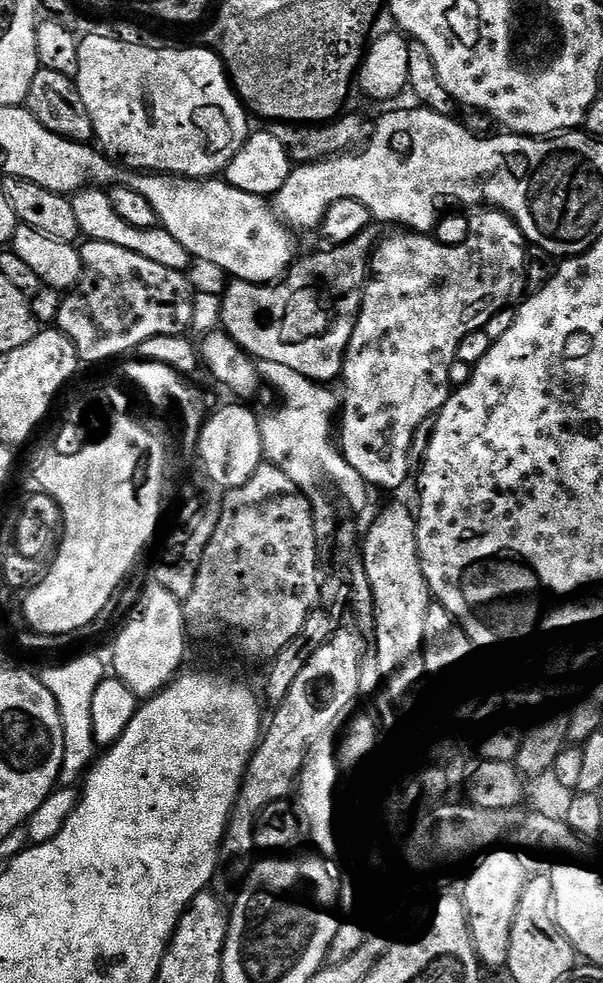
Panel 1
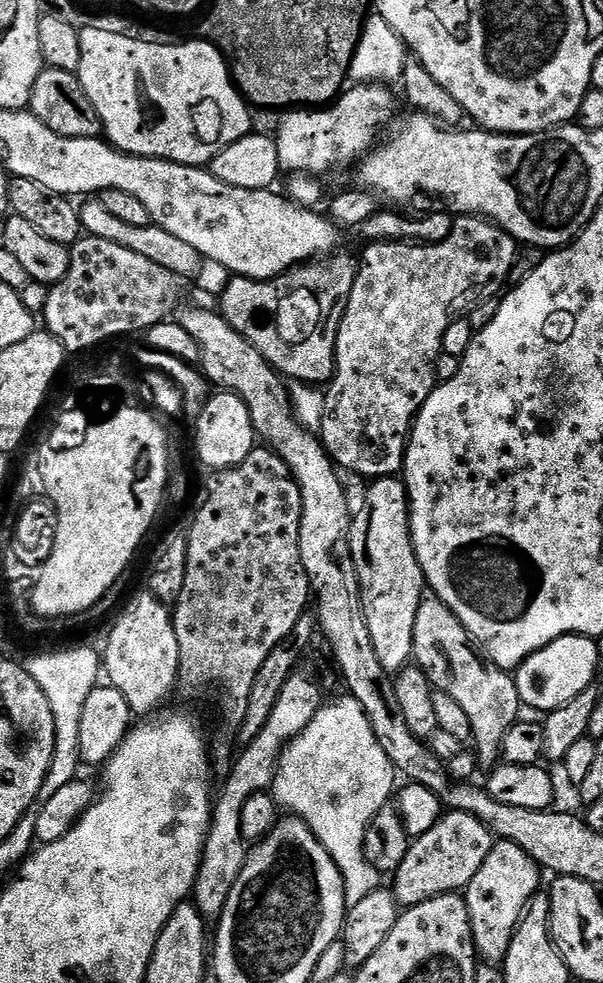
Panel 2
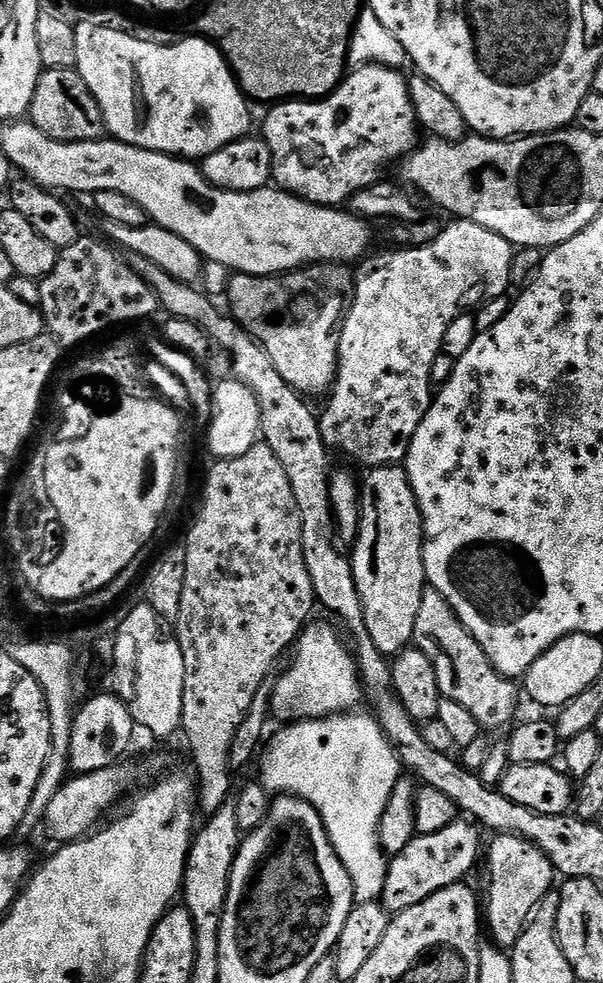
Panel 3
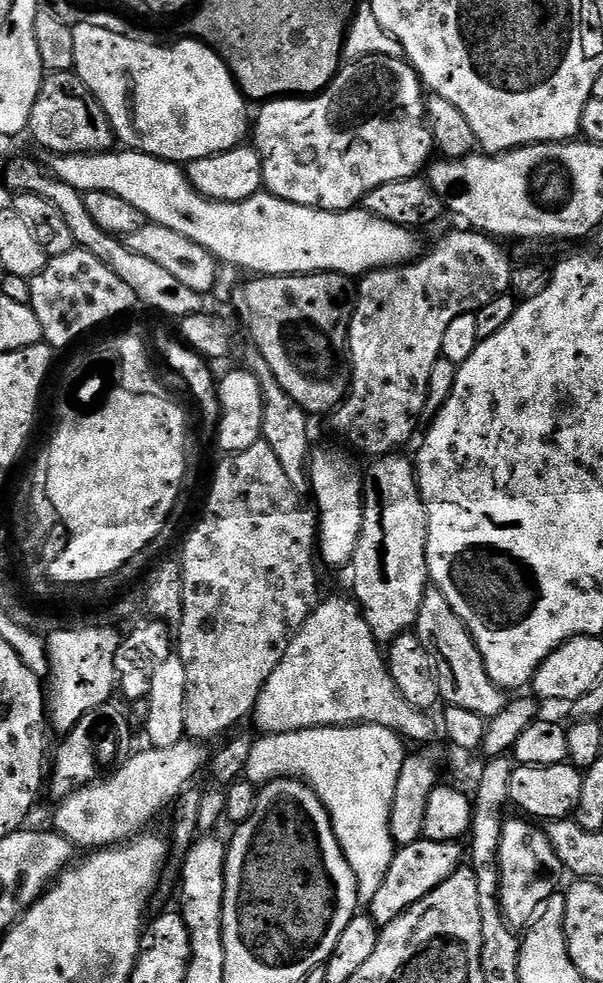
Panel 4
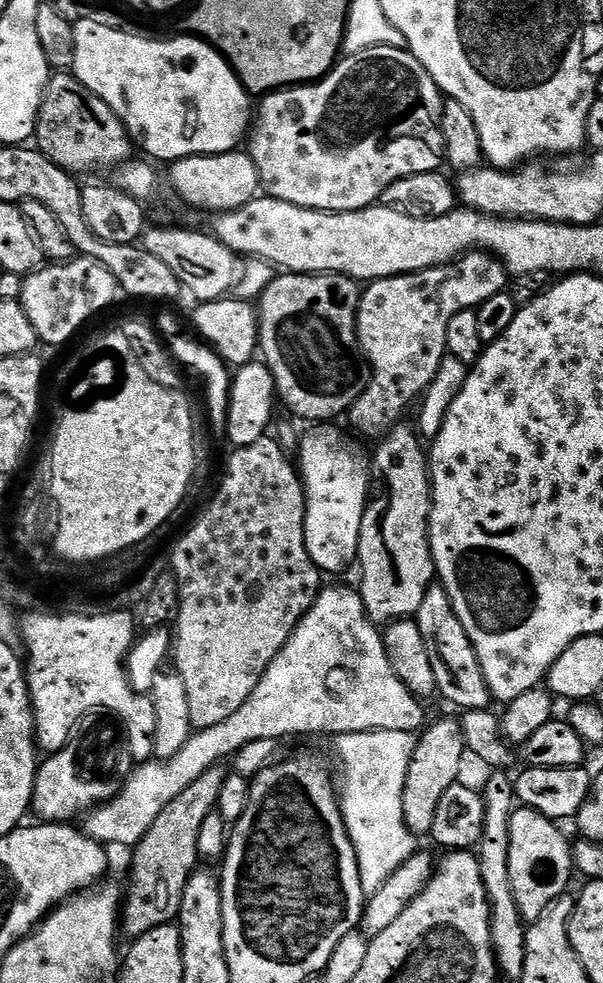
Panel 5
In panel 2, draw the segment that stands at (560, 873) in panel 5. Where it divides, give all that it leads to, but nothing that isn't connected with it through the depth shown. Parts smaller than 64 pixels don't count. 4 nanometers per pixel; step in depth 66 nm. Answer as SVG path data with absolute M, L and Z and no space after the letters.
M509 840L496 842L496 845L485 854L484 861L481 864L479 861L478 867L472 873L472 881L463 889L462 895L468 907L468 918L472 923L474 947L487 963L496 966L503 961L512 941L512 935L516 933L516 927L519 926L529 902L541 891L540 875L542 875L540 865L528 857L526 850L514 846L514 842Z

